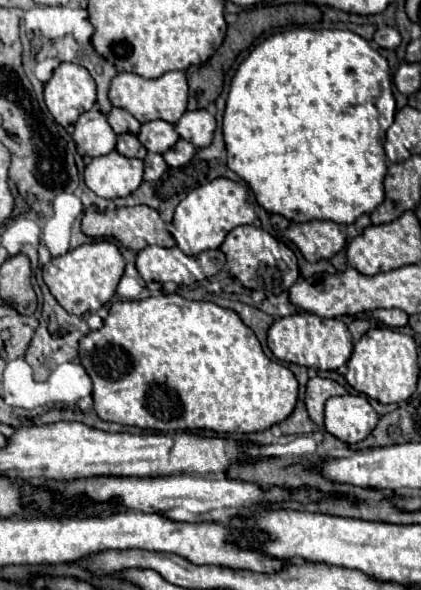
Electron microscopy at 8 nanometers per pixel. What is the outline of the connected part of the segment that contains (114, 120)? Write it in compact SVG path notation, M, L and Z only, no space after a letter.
M119 107L111 109L111 113L107 115L107 121L109 121L109 125L113 127L113 131L117 135L121 135L121 133L133 133L133 135L137 135L139 127L141 127L139 121L131 113L127 113L125 109L119 109Z

